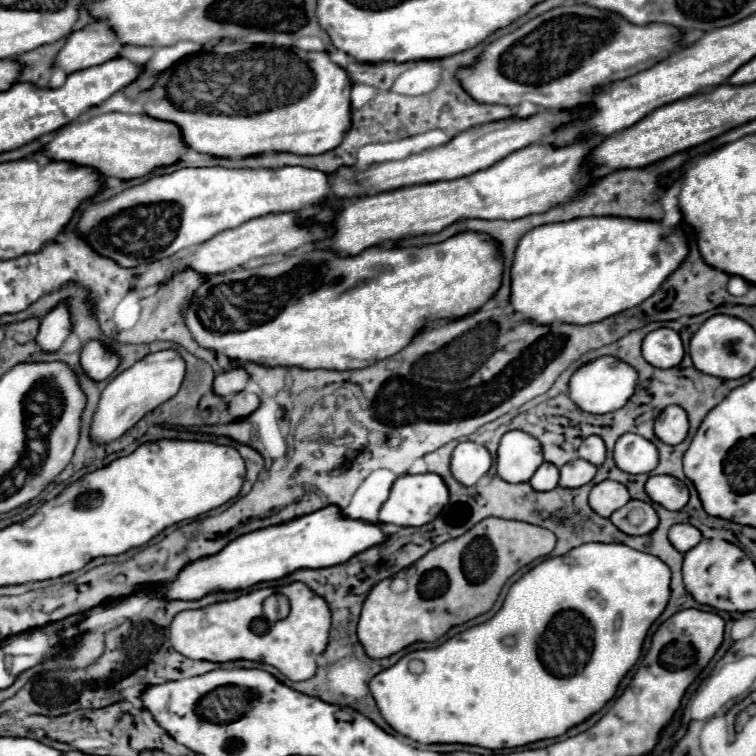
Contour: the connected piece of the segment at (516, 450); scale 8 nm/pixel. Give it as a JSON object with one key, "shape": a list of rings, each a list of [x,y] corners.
{"shape":[[[520,430],[506,432],[498,448],[498,476],[506,482],[528,482],[544,462],[540,442]]]}

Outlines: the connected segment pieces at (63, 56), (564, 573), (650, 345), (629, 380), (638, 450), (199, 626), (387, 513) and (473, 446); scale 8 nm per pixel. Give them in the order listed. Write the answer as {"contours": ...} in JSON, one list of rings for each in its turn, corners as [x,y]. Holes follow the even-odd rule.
{"contours":[[[[88,24],[66,38],[66,44],[62,46],[60,54],[56,54],[54,64],[66,74],[72,74],[76,70],[106,62],[108,58],[116,58],[120,48],[120,42],[116,42],[116,38],[112,38],[104,26]]],[[[588,542],[528,570],[510,586],[502,608],[488,622],[472,626],[436,648],[416,650],[402,656],[394,666],[370,680],[370,692],[382,718],[398,734],[420,744],[472,744],[500,750],[553,739],[596,714],[614,696],[620,680],[638,662],[648,628],[664,612],[668,594],[670,570],[660,558],[626,544]],[[506,636],[516,638],[516,644],[504,646],[502,640]]],[[[658,328],[646,334],[642,342],[642,356],[656,368],[674,368],[684,358],[680,334],[672,328]]],[[[602,356],[574,372],[574,376],[570,380],[570,398],[584,412],[608,414],[608,412],[620,410],[630,400],[630,396],[634,394],[634,388],[636,388],[636,380],[638,380],[638,372],[630,364],[626,364],[614,356]]],[[[624,434],[614,448],[614,462],[628,474],[652,472],[658,466],[658,448],[638,434]]],[[[302,582],[280,588],[260,588],[236,600],[218,602],[200,610],[184,610],[176,614],[170,626],[172,646],[190,660],[254,660],[276,666],[290,680],[308,680],[316,674],[316,656],[328,646],[330,608]],[[274,592],[290,600],[290,614],[280,622],[262,622],[262,602]]],[[[432,472],[418,474],[418,476],[406,474],[394,482],[388,500],[380,508],[378,522],[396,524],[396,526],[424,526],[424,524],[432,522],[446,504],[448,504],[448,488],[446,488],[442,476],[432,474]]],[[[464,440],[454,448],[452,454],[452,474],[464,486],[474,486],[492,464],[492,456],[486,446],[472,440]]]]}

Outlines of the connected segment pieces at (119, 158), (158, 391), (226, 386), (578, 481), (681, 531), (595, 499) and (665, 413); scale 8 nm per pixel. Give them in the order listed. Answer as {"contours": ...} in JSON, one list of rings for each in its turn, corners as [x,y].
{"contours":[[[[122,91],[115,93],[96,108],[82,114],[77,120],[60,128],[54,138],[40,148],[52,160],[64,160],[74,166],[94,168],[102,176],[122,180],[142,178],[154,168],[178,162],[178,156],[188,148],[180,142],[180,128],[172,122],[148,118],[136,101],[129,101]]],[[[162,350],[156,354],[148,354],[140,362],[136,362],[132,368],[118,374],[100,394],[98,408],[92,418],[90,426],[90,440],[94,444],[108,444],[118,440],[122,434],[126,434],[142,416],[158,408],[162,402],[170,400],[182,380],[184,380],[184,360],[174,350]]],[[[236,368],[236,370],[230,370],[230,372],[218,374],[212,382],[212,390],[214,390],[214,394],[218,394],[222,398],[228,398],[236,392],[242,392],[246,388],[246,384],[248,384],[246,370]]],[[[574,460],[568,462],[560,468],[560,486],[564,488],[580,488],[584,484],[588,484],[596,474],[596,466],[590,464],[588,460]]],[[[676,524],[676,526],[672,526],[672,530],[668,532],[668,538],[670,538],[672,546],[676,550],[680,550],[682,554],[688,552],[688,550],[692,550],[696,544],[702,542],[700,530],[696,530],[690,524]]],[[[604,480],[596,484],[590,492],[590,506],[596,514],[608,518],[614,510],[622,508],[630,500],[628,488],[614,480]]],[[[668,406],[656,418],[656,436],[666,444],[680,444],[688,434],[688,414],[682,406]]]]}

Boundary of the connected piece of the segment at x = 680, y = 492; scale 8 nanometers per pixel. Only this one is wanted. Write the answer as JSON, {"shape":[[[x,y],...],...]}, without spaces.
{"shape":[[[650,476],[646,482],[646,492],[666,510],[682,510],[690,498],[686,484],[674,476]]]}

